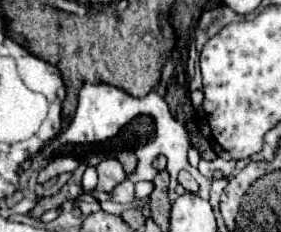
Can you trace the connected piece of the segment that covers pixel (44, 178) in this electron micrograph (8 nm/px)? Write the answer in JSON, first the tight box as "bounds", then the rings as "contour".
{"bounds":[37,156,80,183],"contour":[[[59,156],[52,159],[49,165],[39,172],[37,183],[47,183],[52,178],[57,177],[62,173],[71,173],[77,169],[80,161],[71,156]]]}

